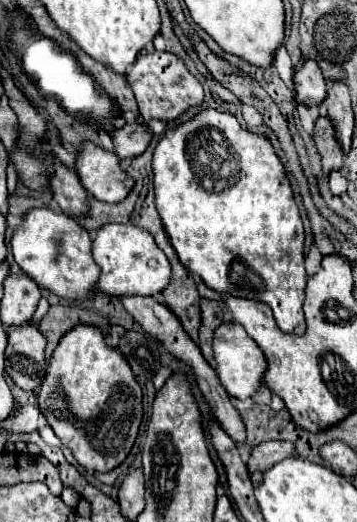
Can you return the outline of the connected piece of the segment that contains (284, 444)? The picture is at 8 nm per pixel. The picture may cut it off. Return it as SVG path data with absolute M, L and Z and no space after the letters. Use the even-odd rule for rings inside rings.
M265 441L257 447L253 447L249 461L247 461L247 469L249 469L251 479L257 481L261 477L259 469L263 473L271 465L275 465L287 457L293 457L293 455L295 455L295 445L291 441ZM287 449L289 449L289 455L287 455Z

